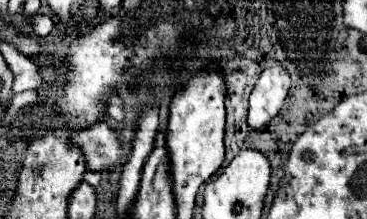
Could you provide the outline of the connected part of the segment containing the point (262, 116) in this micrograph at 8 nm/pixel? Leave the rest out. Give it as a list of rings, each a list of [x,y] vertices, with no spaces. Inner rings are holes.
[[[279,61],[261,73],[249,97],[247,123],[251,129],[261,129],[269,119],[273,119],[279,113],[289,87],[291,87],[291,75]]]

